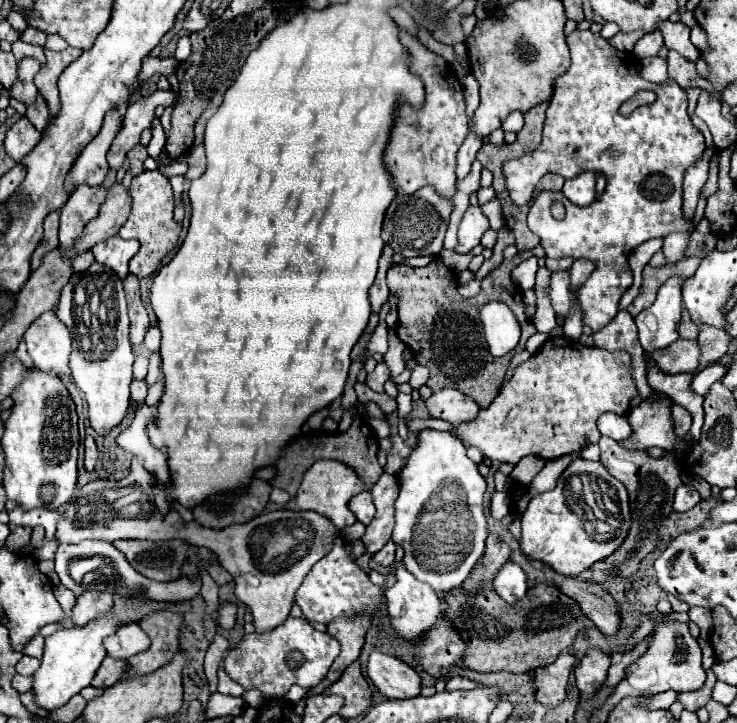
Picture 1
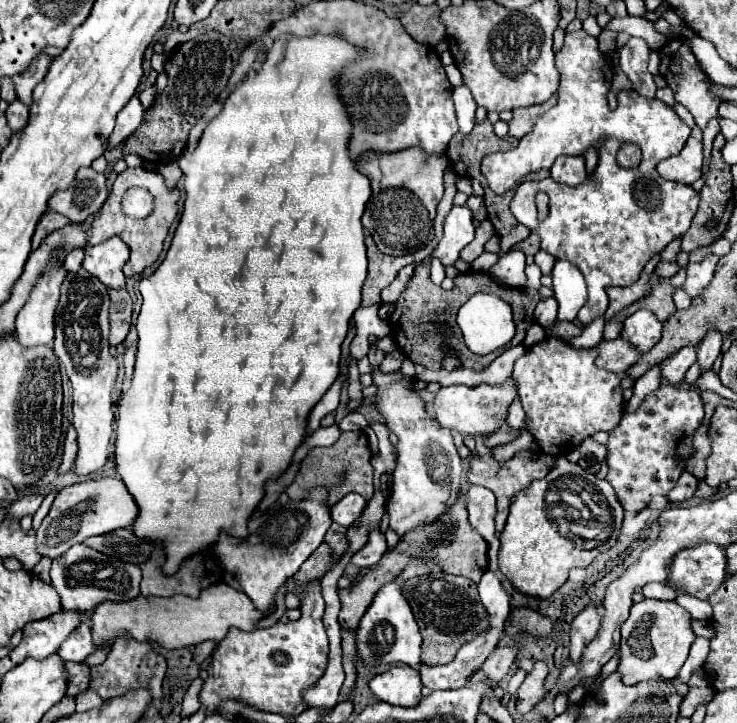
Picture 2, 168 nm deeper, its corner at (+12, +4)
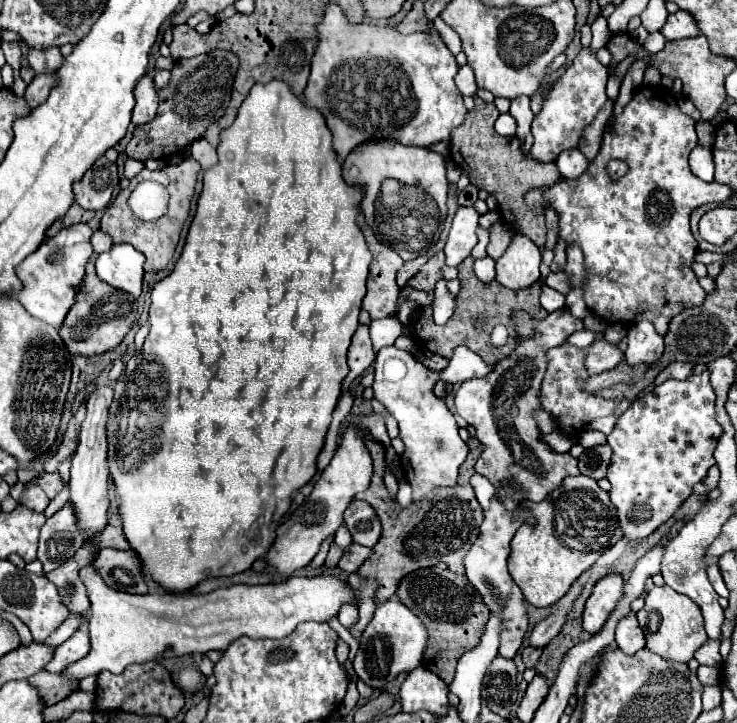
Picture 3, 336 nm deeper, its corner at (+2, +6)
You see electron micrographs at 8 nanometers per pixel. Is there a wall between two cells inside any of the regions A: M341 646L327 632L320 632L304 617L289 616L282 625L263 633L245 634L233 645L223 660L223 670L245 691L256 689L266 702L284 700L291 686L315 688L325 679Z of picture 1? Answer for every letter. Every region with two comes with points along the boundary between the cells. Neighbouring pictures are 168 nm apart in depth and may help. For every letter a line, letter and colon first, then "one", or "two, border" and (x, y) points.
A: one

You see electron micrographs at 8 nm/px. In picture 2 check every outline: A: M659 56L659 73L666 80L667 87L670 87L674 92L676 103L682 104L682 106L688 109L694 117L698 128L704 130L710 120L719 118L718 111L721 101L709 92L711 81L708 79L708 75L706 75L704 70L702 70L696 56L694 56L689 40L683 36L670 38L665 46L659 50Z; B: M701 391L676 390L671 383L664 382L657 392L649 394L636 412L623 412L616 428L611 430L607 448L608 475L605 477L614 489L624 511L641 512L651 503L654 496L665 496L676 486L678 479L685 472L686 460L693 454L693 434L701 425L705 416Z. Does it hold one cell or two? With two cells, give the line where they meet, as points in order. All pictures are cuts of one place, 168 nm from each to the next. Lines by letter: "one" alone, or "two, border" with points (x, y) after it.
A: one
B: one

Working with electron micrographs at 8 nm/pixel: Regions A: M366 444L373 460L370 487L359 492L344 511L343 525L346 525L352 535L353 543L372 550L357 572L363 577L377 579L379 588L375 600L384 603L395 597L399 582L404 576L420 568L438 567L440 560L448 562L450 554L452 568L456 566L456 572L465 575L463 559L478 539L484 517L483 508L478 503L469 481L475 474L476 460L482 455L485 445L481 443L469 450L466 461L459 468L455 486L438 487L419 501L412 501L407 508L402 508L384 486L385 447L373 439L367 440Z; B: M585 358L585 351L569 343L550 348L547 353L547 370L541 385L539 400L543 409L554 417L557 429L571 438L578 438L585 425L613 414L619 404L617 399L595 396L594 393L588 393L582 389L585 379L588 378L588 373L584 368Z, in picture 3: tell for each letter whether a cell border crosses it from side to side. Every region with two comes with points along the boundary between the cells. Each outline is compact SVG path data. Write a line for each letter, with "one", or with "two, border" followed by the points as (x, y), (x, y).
A: two, border (355, 499), (364, 500), (374, 510), (380, 522), (381, 533), (371, 549)
B: one

